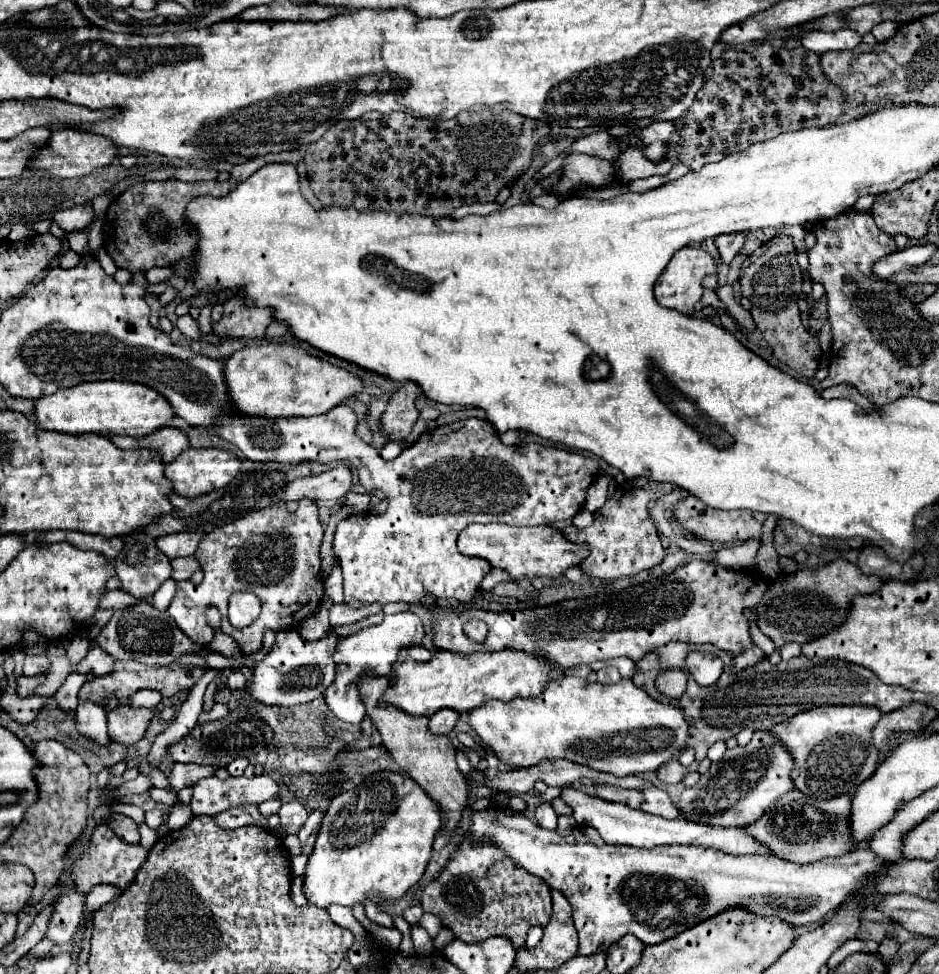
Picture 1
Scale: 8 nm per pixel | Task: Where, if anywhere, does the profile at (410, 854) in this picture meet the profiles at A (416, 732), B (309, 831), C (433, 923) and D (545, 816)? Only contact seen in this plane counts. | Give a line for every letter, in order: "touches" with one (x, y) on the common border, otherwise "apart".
A: touches (426, 794)
B: touches (318, 832)
C: apart
D: apart

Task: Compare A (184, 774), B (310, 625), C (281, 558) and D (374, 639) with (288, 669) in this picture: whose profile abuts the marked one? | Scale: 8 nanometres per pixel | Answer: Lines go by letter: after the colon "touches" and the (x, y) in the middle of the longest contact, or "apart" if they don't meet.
A: apart
B: touches (304, 638)
C: touches (285, 627)
D: touches (335, 667)

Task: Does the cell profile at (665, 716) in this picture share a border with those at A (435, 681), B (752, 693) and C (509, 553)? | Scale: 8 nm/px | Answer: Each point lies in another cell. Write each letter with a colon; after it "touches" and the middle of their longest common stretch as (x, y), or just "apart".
A: touches (518, 695)
B: touches (686, 723)
C: apart

